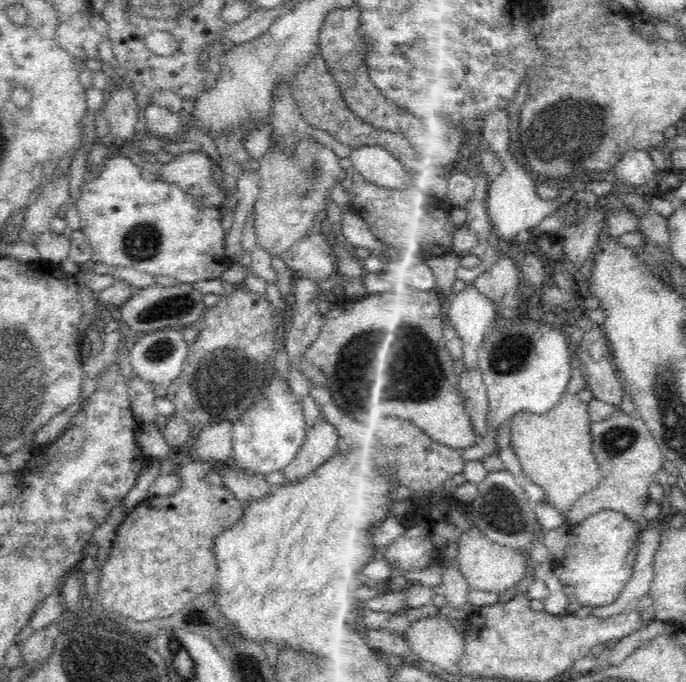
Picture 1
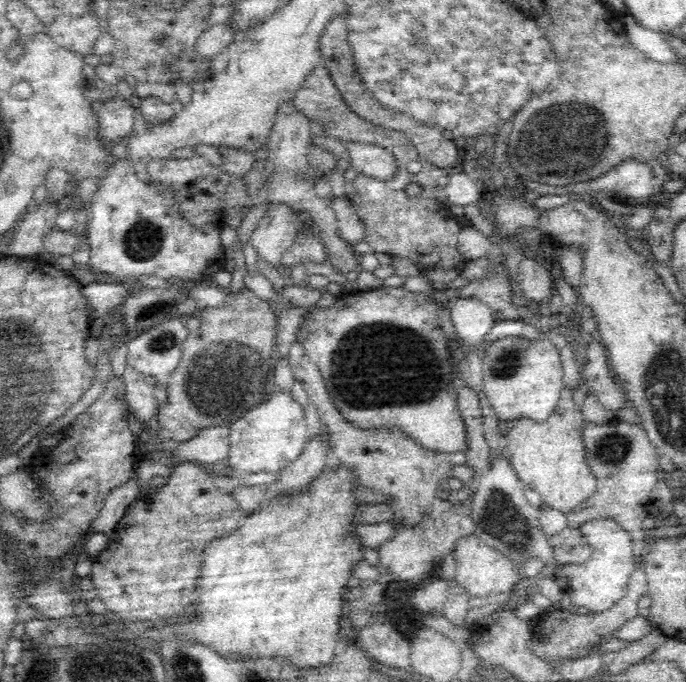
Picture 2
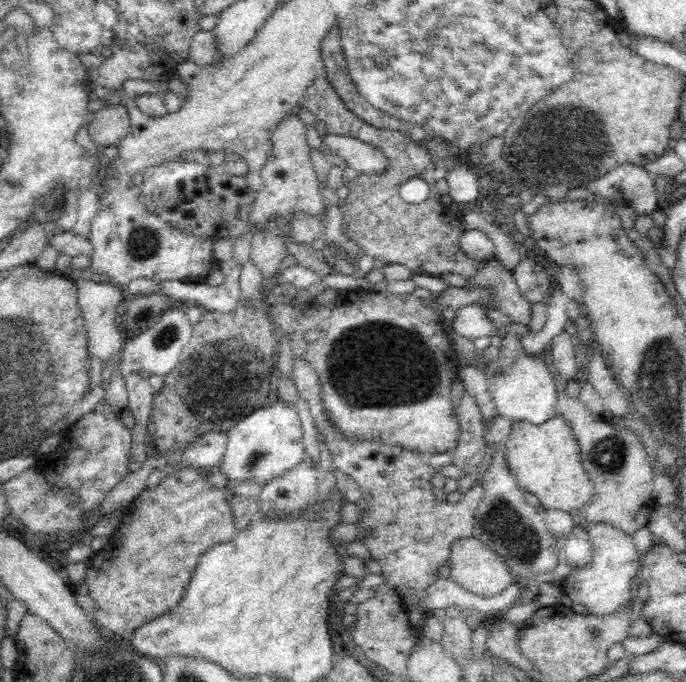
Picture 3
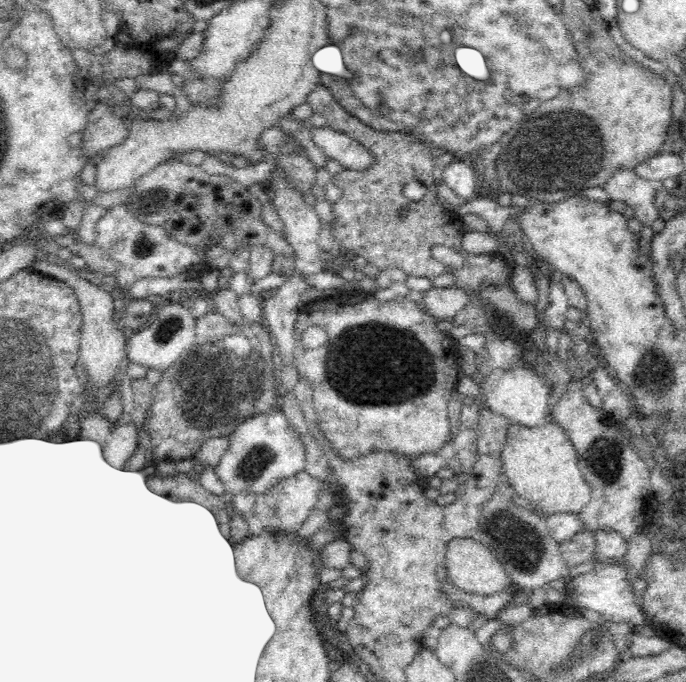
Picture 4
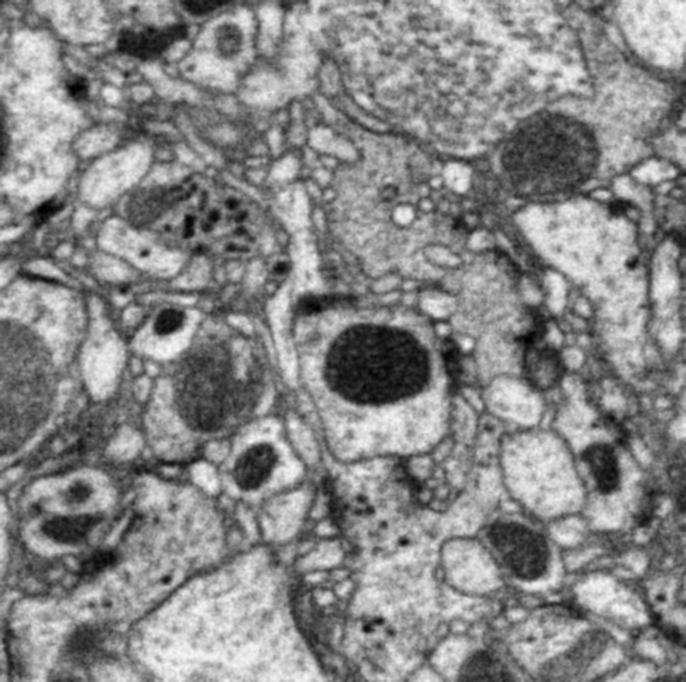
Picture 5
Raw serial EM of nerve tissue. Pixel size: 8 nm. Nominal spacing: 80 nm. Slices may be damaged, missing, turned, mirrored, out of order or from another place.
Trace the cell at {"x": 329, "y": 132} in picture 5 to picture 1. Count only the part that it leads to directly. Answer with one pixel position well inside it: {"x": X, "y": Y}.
{"x": 376, "y": 165}

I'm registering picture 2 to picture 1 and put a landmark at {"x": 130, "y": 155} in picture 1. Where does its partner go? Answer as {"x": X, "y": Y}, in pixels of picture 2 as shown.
{"x": 131, "y": 151}

